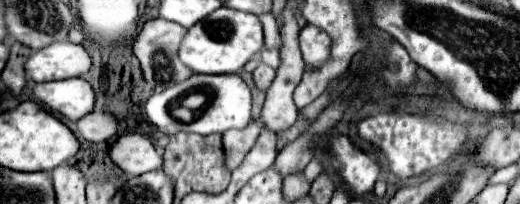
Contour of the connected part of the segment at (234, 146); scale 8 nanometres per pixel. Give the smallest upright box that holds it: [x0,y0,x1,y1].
[224,114,266,170]

